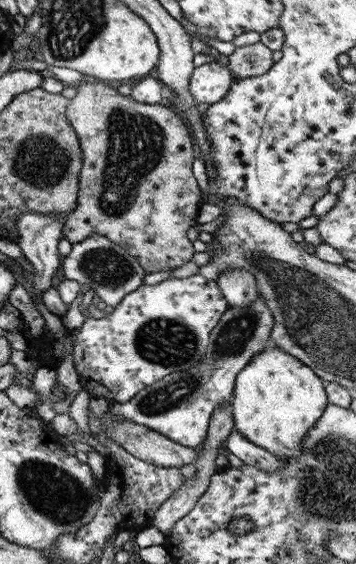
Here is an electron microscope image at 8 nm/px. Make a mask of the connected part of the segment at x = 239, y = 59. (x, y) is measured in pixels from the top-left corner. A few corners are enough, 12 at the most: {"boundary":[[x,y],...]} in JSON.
{"boundary":[[260,42],[235,48],[227,57],[233,76],[260,76],[273,63]]}

